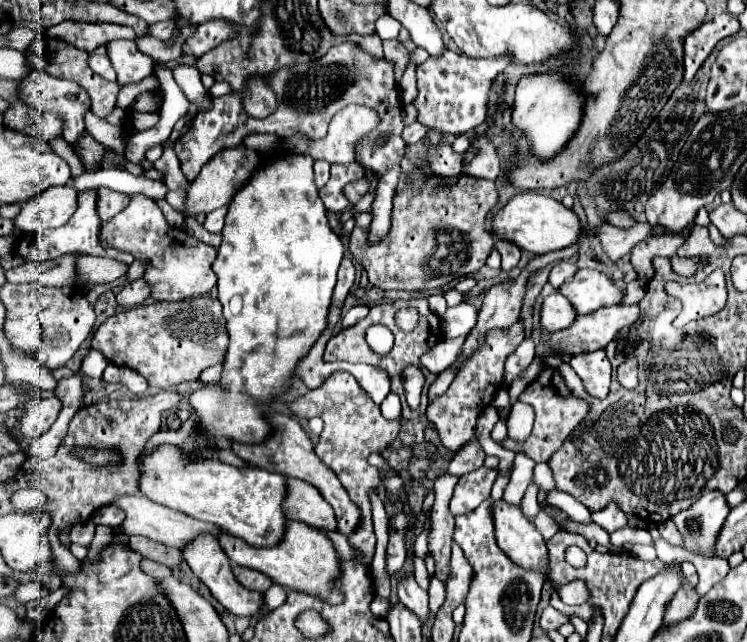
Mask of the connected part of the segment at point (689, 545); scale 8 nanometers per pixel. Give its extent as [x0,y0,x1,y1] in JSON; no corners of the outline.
[673,493,729,557]

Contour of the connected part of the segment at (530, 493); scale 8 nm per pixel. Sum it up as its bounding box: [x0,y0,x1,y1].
[521,484,540,517]

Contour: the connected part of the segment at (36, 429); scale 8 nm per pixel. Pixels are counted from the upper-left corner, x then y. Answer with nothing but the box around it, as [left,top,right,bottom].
[21,397,61,441]

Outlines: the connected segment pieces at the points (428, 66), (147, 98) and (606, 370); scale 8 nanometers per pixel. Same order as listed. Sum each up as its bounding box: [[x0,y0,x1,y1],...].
[[415,49,507,135],[131,93,159,113],[569,351,611,397]]

